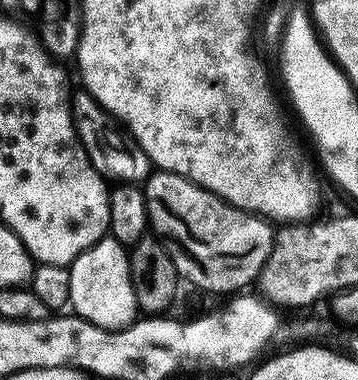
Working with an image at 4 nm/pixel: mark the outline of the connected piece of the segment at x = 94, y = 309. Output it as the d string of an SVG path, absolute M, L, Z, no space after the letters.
M112 238L100 240L68 265L71 278L69 303L76 315L100 328L117 332L138 319L139 309L129 273L129 252L126 245Z

